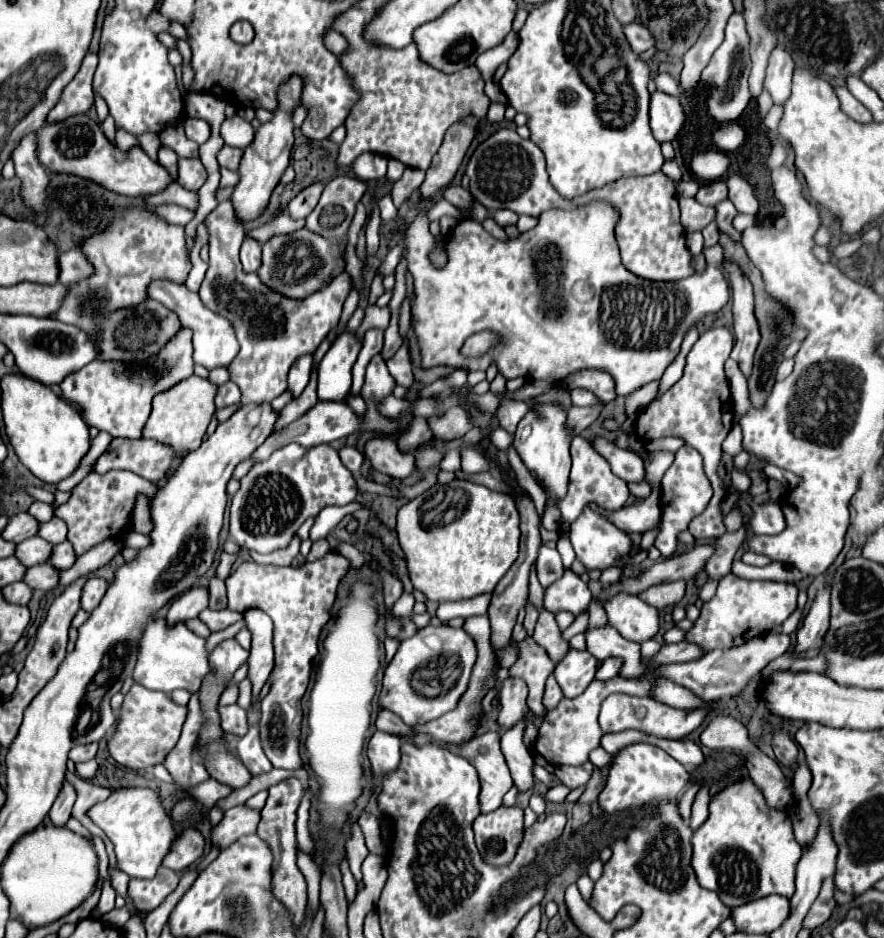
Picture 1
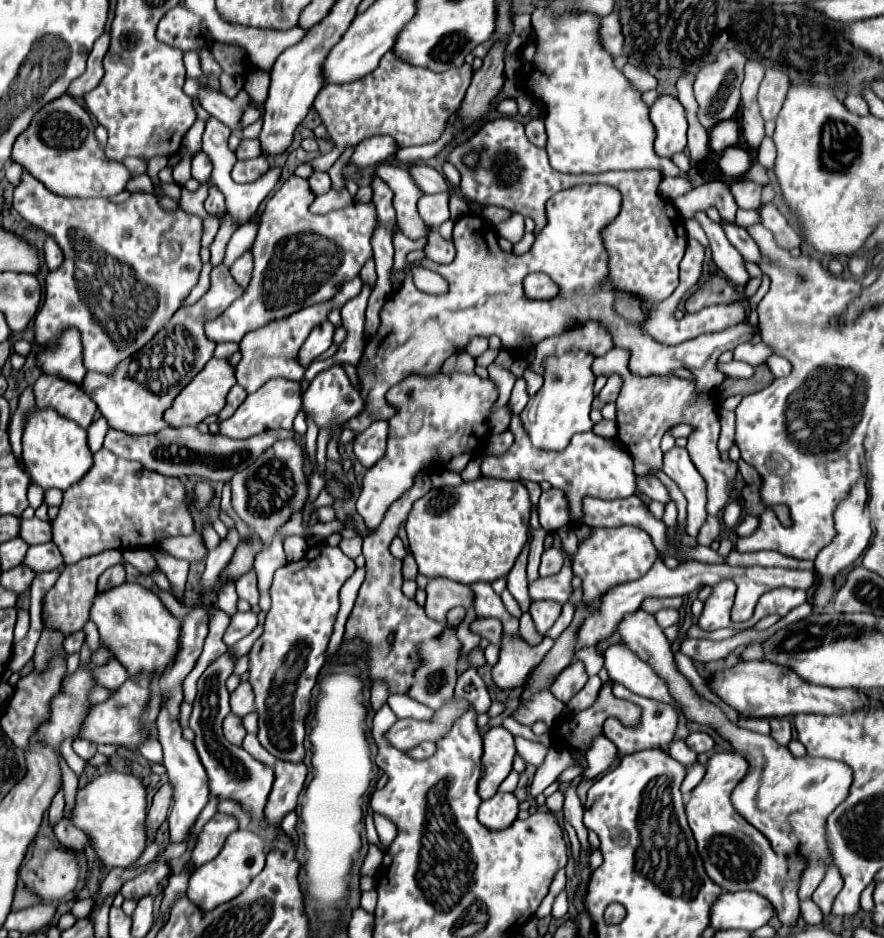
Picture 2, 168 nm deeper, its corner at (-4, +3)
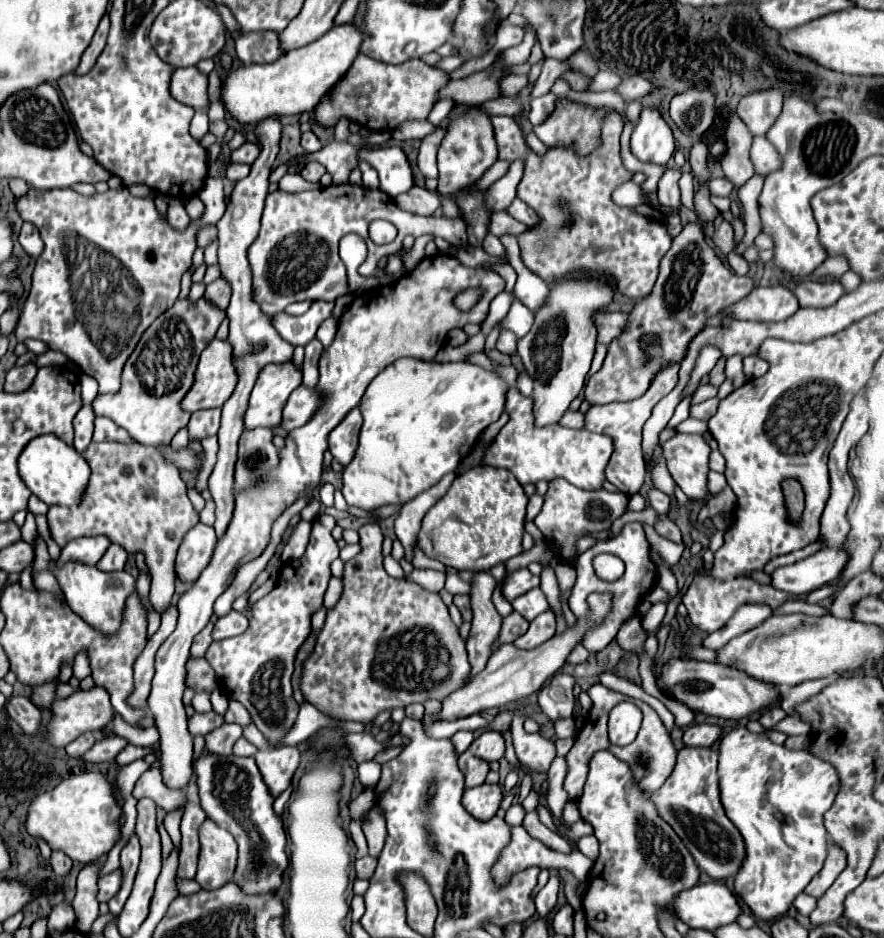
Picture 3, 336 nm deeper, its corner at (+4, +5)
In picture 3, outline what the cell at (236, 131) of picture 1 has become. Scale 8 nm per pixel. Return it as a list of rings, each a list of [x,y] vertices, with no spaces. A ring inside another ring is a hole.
[[[195,66],[191,68],[177,68],[171,76],[171,94],[179,102],[193,106],[195,110],[207,110],[211,100],[207,94],[209,76],[199,72]]]

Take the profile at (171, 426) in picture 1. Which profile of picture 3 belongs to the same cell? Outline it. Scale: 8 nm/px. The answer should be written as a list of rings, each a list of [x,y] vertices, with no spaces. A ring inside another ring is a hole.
[[[213,340],[203,350],[193,388],[181,400],[181,408],[189,414],[207,408],[221,408],[235,390],[237,374],[231,364],[231,346],[227,340]]]

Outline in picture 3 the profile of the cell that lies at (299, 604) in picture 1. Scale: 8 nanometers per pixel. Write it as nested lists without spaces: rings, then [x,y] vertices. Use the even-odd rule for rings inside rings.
[[[319,514],[313,522],[311,538],[299,560],[283,564],[275,588],[253,604],[253,618],[241,636],[213,642],[205,660],[223,680],[227,698],[239,700],[251,714],[253,724],[271,746],[281,746],[281,738],[293,728],[299,704],[293,698],[293,662],[301,644],[311,634],[311,616],[323,606],[323,596],[331,578],[331,562],[339,558],[339,546],[331,536],[335,518]]]

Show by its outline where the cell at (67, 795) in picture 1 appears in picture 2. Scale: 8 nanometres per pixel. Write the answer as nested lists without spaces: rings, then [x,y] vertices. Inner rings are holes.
[[[59,822],[55,826],[55,836],[59,844],[75,854],[83,854],[87,846],[87,836],[81,830],[75,830],[75,826],[67,826],[67,822]]]

